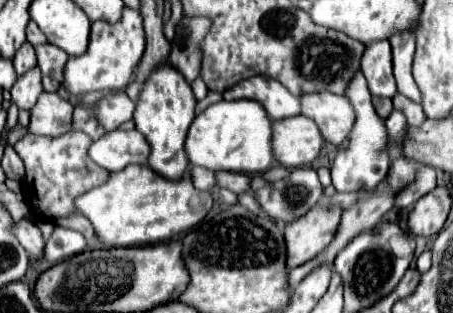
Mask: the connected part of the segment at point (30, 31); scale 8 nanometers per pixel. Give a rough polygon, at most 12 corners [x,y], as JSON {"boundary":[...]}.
{"boundary":[[31,20],[27,26],[27,40],[33,46],[47,44],[45,34]]}

